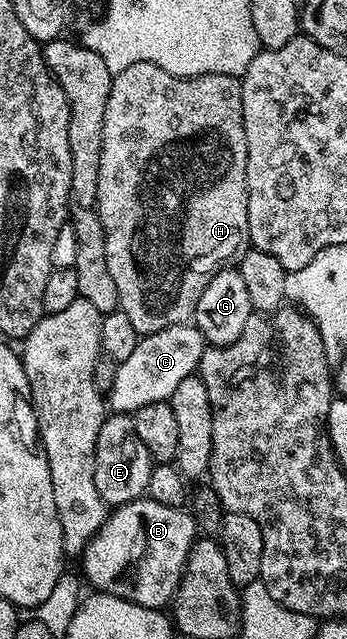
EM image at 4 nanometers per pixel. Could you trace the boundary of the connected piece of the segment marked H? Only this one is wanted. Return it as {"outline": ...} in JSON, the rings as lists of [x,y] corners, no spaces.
{"outline":[[[147,60],[136,62],[124,70],[113,73],[111,82],[111,92],[108,94],[107,105],[104,109],[104,134],[102,135],[102,149],[100,150],[100,174],[96,182],[96,198],[98,199],[98,213],[100,222],[104,226],[104,246],[107,252],[108,271],[112,274],[112,279],[116,282],[116,293],[119,295],[118,308],[124,314],[128,314],[128,319],[132,321],[132,326],[140,334],[159,332],[168,326],[185,324],[194,315],[196,302],[200,302],[200,294],[204,294],[204,286],[212,282],[212,278],[224,267],[233,265],[247,251],[250,244],[250,231],[248,230],[248,190],[246,189],[246,139],[244,138],[244,118],[242,117],[242,85],[239,77],[225,76],[224,74],[204,74],[203,76],[173,76],[168,74],[160,66],[156,66]]]}

